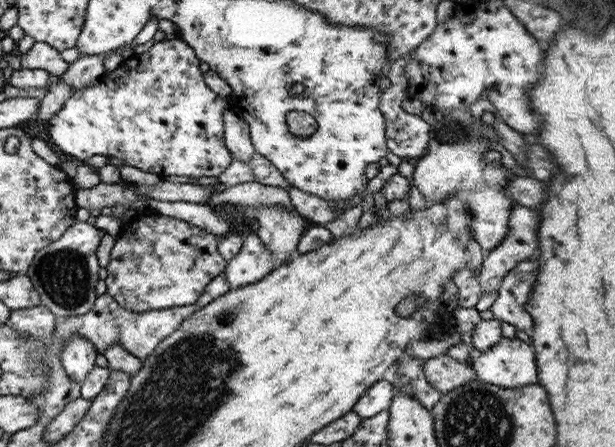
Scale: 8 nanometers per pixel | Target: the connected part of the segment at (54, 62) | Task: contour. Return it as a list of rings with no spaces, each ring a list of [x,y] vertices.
[[[33,42],[27,54],[19,54],[19,68],[47,70],[49,75],[59,76],[66,71],[68,63],[63,61],[59,51],[44,42]]]

